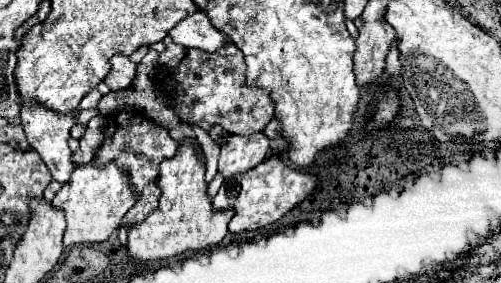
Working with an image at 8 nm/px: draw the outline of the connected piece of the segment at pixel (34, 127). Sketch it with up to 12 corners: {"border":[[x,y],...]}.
{"border":[[21,104],[27,140],[53,180],[67,184],[75,164],[75,114]]}

